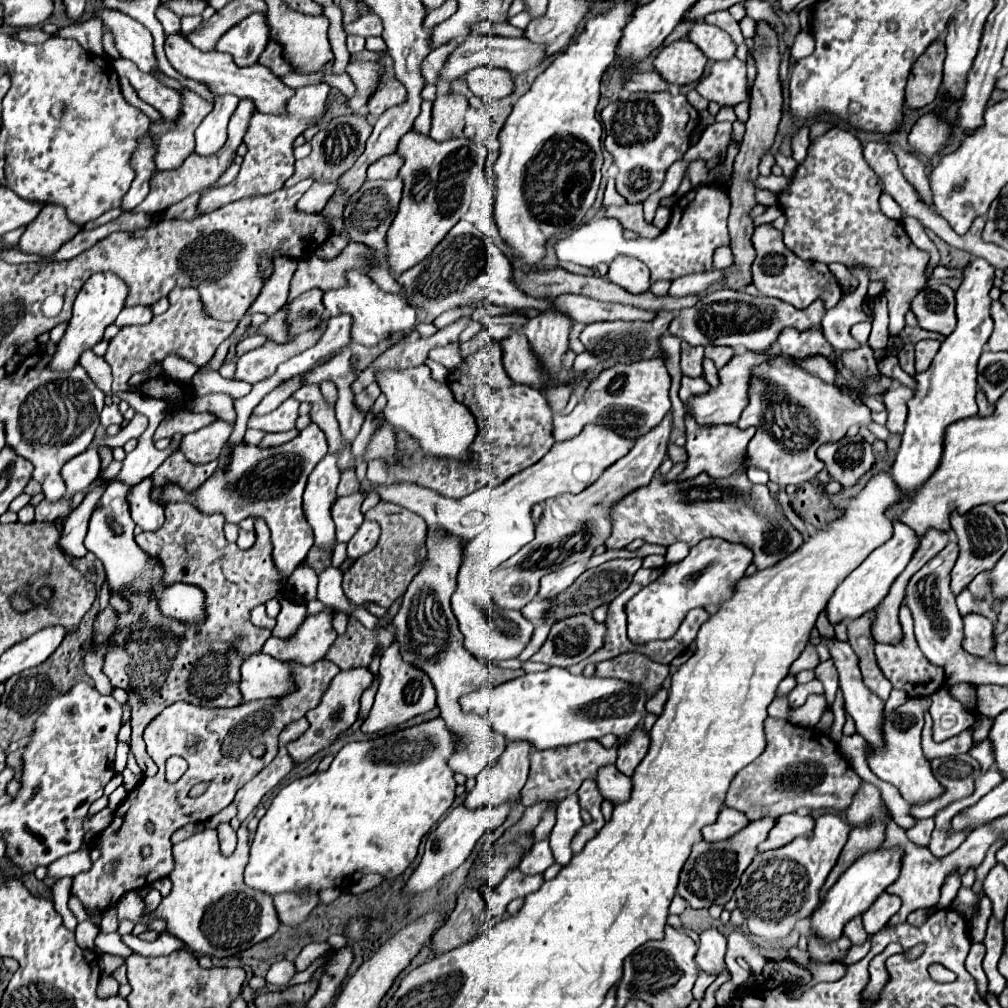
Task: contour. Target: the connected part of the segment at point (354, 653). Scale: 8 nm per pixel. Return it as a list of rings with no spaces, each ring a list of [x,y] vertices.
[[[355,620],[355,626],[349,626],[343,636],[337,636],[335,644],[327,652],[325,658],[335,662],[341,670],[355,666],[369,666],[373,650],[381,644],[381,650],[391,644],[391,634],[375,634],[373,630],[363,628],[361,622]]]

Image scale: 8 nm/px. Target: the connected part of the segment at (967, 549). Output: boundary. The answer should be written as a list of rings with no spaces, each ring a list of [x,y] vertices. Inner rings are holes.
[[[991,504],[975,506],[967,514],[959,514],[955,510],[951,514],[951,528],[953,528],[953,532],[957,536],[957,544],[961,548],[955,568],[951,570],[951,590],[953,590],[953,594],[959,594],[971,582],[971,578],[975,578],[983,570],[991,570],[997,564],[997,560],[1007,550],[1007,536],[1005,536],[1005,524],[1003,524],[1001,516],[997,514],[995,506],[991,506]]]

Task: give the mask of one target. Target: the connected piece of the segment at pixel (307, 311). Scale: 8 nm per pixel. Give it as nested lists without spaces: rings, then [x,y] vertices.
[[[313,288],[293,298],[293,302],[287,306],[287,326],[293,338],[315,328],[321,322],[325,312],[321,298],[323,292],[319,288]]]

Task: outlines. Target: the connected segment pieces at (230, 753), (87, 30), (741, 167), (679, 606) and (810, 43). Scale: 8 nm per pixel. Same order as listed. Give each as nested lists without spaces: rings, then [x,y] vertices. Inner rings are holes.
[[[319,660],[311,666],[287,662],[287,666],[291,668],[295,680],[295,690],[287,696],[241,702],[233,708],[215,708],[213,712],[207,706],[179,700],[149,722],[145,728],[145,744],[147,752],[159,766],[159,772],[153,778],[143,778],[115,810],[111,824],[93,838],[93,846],[101,852],[101,856],[93,862],[91,870],[75,876],[71,896],[79,898],[87,910],[103,912],[109,906],[115,906],[125,892],[151,886],[155,880],[173,872],[175,862],[173,845],[169,840],[171,834],[189,822],[207,820],[229,806],[241,786],[245,786],[253,776],[273,762],[279,752],[277,744],[281,730],[287,724],[303,718],[307,710],[315,708],[323,688],[340,671],[335,664],[325,660]],[[315,670],[323,670],[323,674]],[[259,744],[265,746],[265,754],[253,756],[251,750]],[[173,754],[183,756],[189,762],[189,768],[179,778],[179,782],[169,784],[165,780],[165,760]],[[201,782],[209,784],[205,794],[191,798],[191,788]],[[149,822],[153,824],[153,832],[147,828]],[[141,846],[151,846],[149,858],[141,858]],[[113,858],[119,858],[121,864],[113,876],[107,876],[103,874],[103,866]]]
[[[92,18],[83,23],[62,27],[56,32],[55,36],[65,39],[75,39],[87,52],[103,56],[102,27],[100,18]]]
[[[765,20],[757,22],[755,36],[753,36],[753,48],[751,48],[751,56],[753,56],[755,66],[757,66],[757,78],[755,78],[753,90],[751,90],[747,132],[743,136],[741,150],[739,150],[739,154],[735,158],[733,172],[731,172],[731,186],[729,186],[729,192],[731,192],[729,232],[731,232],[731,250],[735,254],[737,270],[727,278],[725,286],[727,288],[735,288],[735,290],[743,290],[745,284],[751,282],[751,264],[755,260],[755,248],[751,244],[751,236],[753,236],[755,224],[753,224],[753,218],[749,216],[749,212],[753,210],[753,206],[757,206],[757,200],[755,200],[757,186],[753,182],[759,176],[761,156],[767,154],[769,148],[775,142],[777,126],[779,126],[781,114],[783,114],[783,90],[781,90],[781,82],[779,82],[779,64],[781,64],[779,40],[781,40],[781,34],[773,26],[769,26]]]
[[[723,538],[701,540],[697,546],[693,546],[689,550],[689,556],[685,560],[681,560],[679,564],[673,564],[673,566],[665,566],[663,576],[659,576],[659,580],[651,582],[649,586],[645,586],[639,594],[635,594],[629,600],[629,604],[625,608],[629,640],[633,640],[635,644],[645,644],[645,642],[653,642],[653,640],[673,638],[689,610],[693,610],[697,606],[711,606],[711,604],[721,604],[721,602],[729,600],[735,592],[735,584],[743,578],[743,574],[751,562],[753,562],[753,552],[745,544],[733,544]]]
[[[802,29],[795,38],[790,55],[795,60],[799,60],[811,55],[814,49],[815,41],[813,36],[808,31]]]

